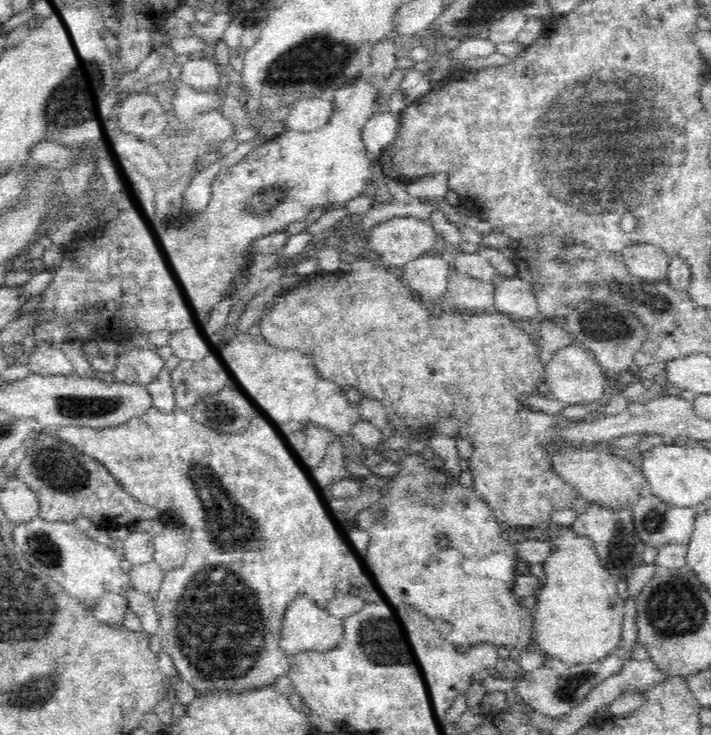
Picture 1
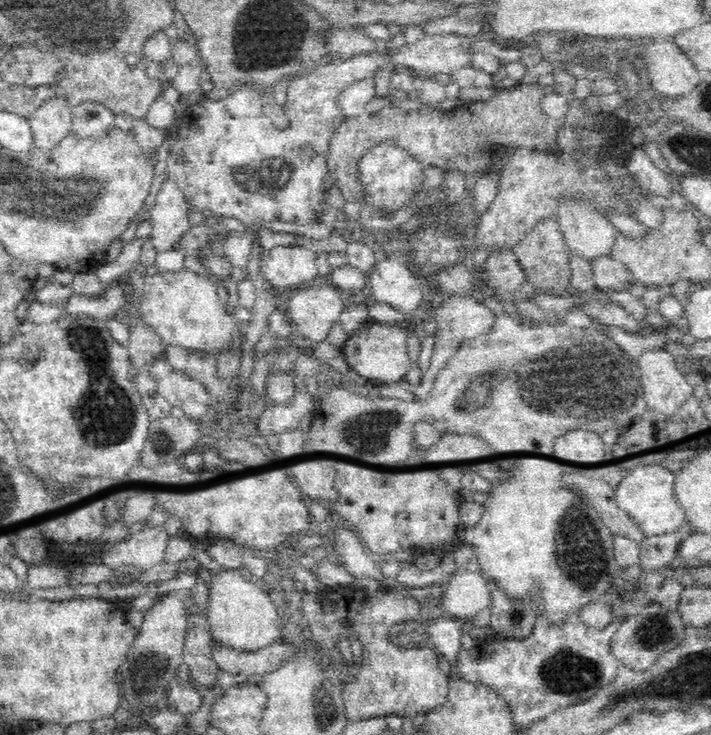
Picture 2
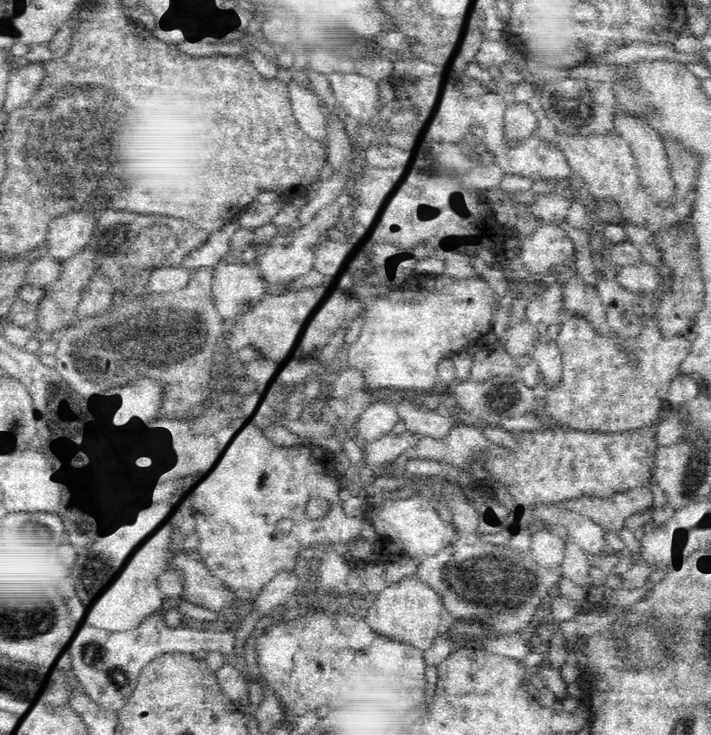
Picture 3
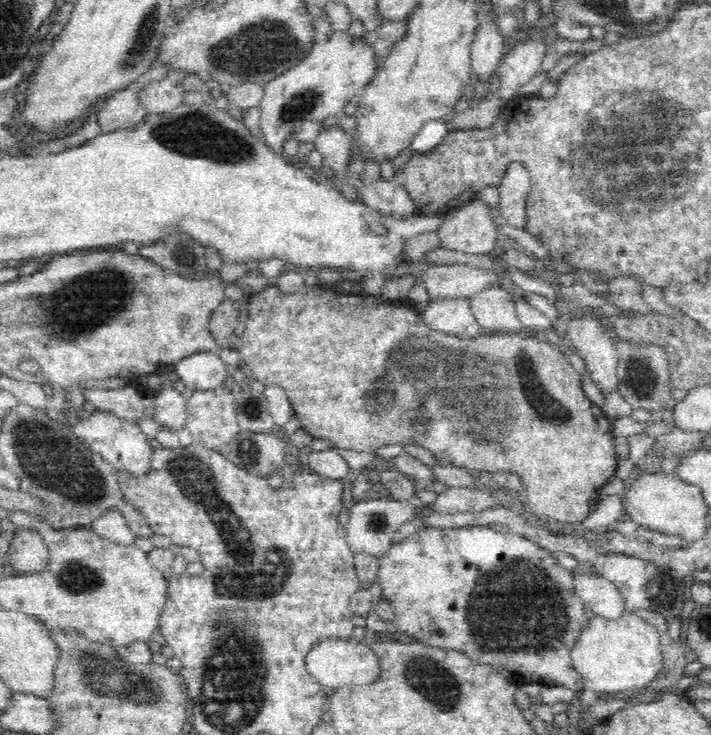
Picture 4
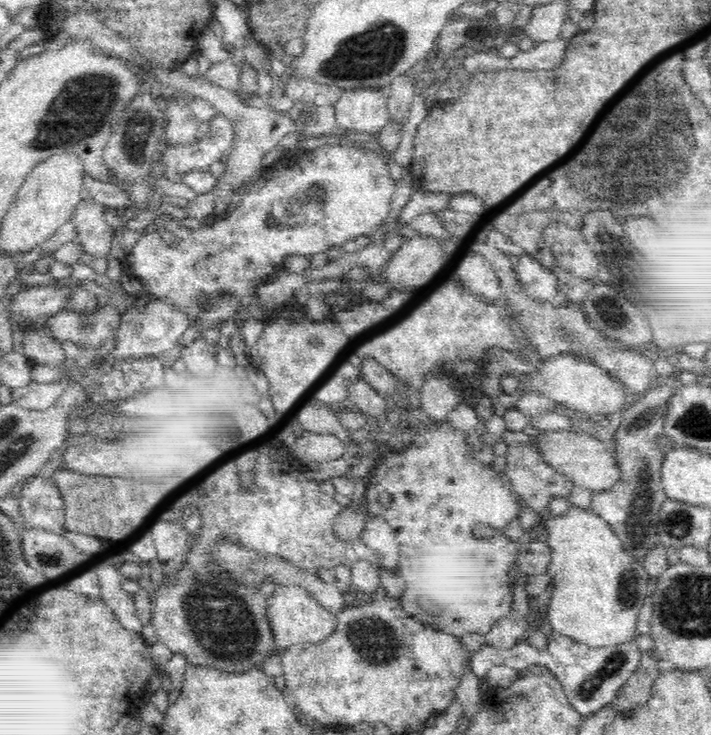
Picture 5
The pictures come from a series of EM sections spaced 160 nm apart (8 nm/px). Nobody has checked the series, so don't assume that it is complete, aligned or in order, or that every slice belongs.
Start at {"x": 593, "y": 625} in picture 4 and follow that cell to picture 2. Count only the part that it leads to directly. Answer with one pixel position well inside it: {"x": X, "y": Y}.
{"x": 534, "y": 529}

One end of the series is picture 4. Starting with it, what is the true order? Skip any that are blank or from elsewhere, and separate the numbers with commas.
4, 1, 5, 3, 2

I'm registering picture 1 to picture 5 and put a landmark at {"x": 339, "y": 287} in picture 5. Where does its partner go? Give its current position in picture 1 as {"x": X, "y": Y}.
{"x": 302, "y": 269}

